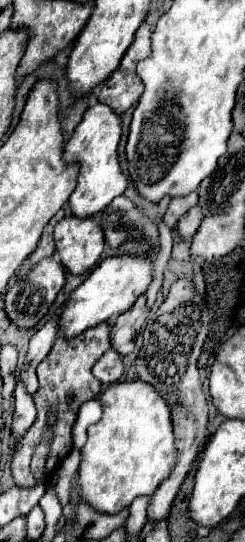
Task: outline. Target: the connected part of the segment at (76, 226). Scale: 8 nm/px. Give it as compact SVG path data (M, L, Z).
M66 215L54 227L56 251L62 265L72 273L80 275L88 271L104 249L104 233L96 217Z

